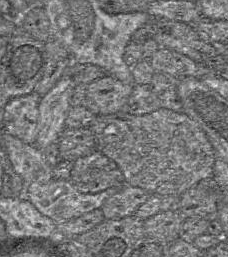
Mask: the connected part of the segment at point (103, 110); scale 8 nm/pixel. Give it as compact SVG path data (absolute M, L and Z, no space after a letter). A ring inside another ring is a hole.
M104 75L88 84L85 107L96 116L124 111L134 85Z

